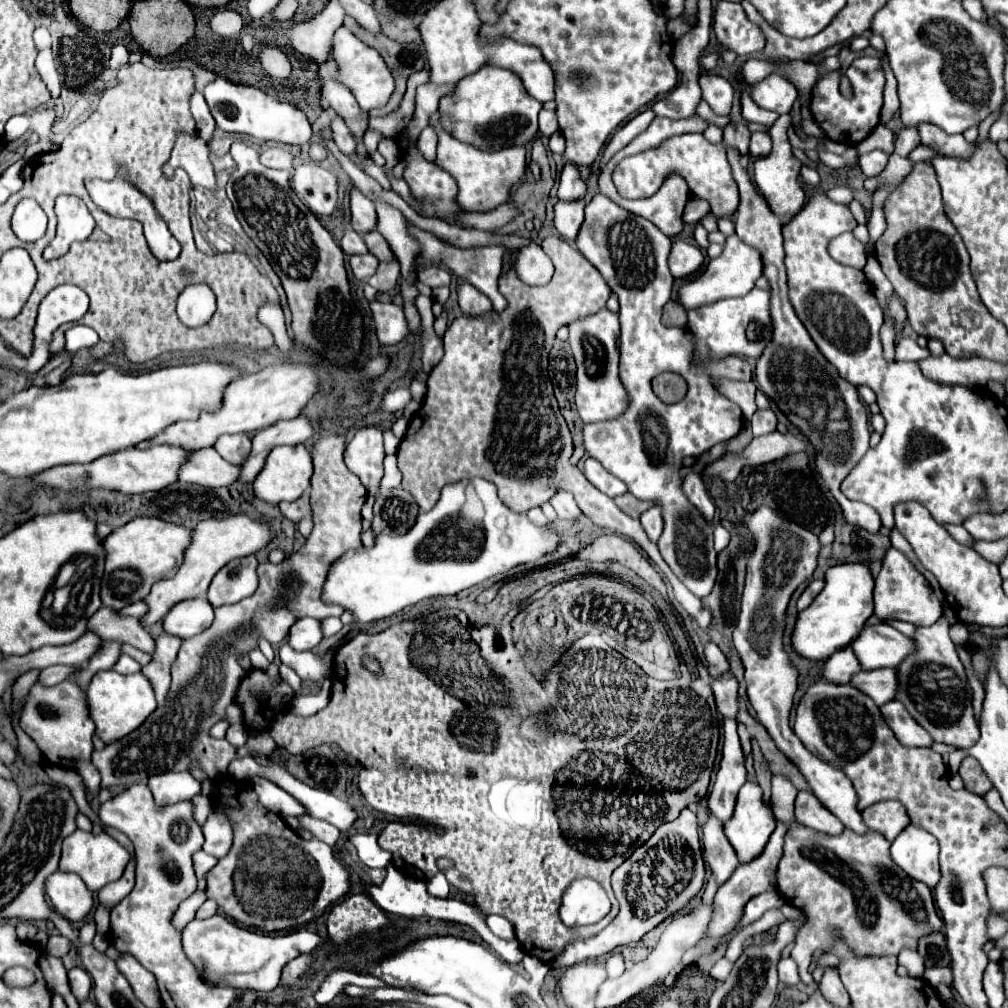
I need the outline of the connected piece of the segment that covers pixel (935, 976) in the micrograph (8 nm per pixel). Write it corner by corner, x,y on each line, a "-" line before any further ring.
951,964
945,967
932,966
927,968
922,978
934,988
941,983
951,985

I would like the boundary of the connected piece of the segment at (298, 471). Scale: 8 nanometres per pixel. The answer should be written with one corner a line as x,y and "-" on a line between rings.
279,445
269,453
265,467
255,477
253,493
257,499
271,505
279,505
281,501
295,501
297,497
301,497
303,491
309,489
311,473
313,473
313,463
305,445

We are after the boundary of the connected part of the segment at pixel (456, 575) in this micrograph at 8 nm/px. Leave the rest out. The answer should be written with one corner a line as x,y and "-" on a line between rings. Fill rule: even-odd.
469,479
445,485
441,489
441,499
437,501
437,505
427,513
419,513
415,525
405,535
393,535
393,537
377,535
373,547
361,545
341,555
337,563
329,567
321,599
331,605
341,605
345,611
353,615
355,623
371,623
371,621
391,617
393,613
405,607
411,607
417,601
437,597
437,595
455,595
463,589
479,585
485,579
495,577
503,571
509,571
517,565
537,561
545,553
551,553
561,541
557,533
537,527
525,515
513,513
511,509
503,507
503,503
499,503
499,497
495,493
491,501
485,505
485,517
481,521
467,519
463,515
467,485
469,485

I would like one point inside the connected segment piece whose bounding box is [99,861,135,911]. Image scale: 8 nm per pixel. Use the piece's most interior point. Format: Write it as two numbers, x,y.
109,897

